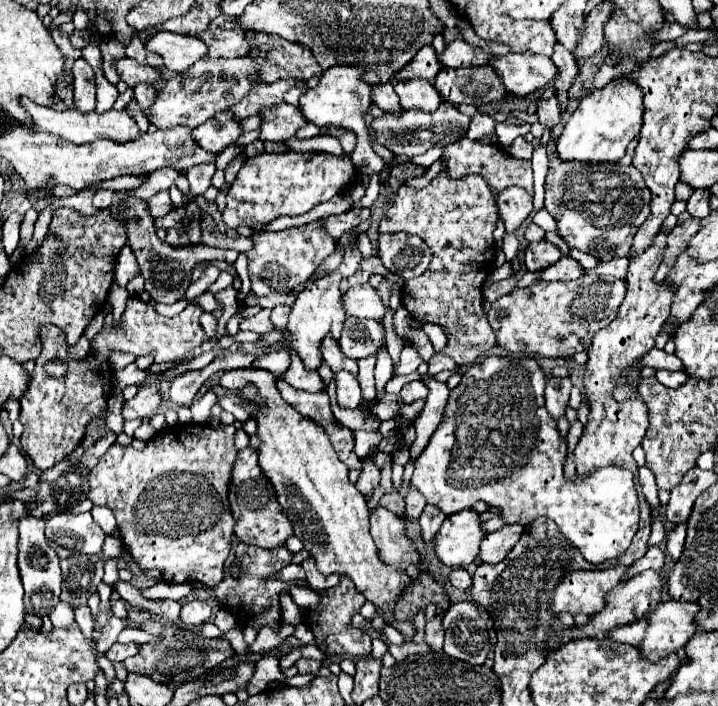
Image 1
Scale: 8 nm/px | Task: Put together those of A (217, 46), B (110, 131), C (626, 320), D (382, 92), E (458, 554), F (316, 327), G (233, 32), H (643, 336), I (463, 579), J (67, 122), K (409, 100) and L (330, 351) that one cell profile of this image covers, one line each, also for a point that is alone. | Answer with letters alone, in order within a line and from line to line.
A G
B J
C H
D
E
F
I
K
L

